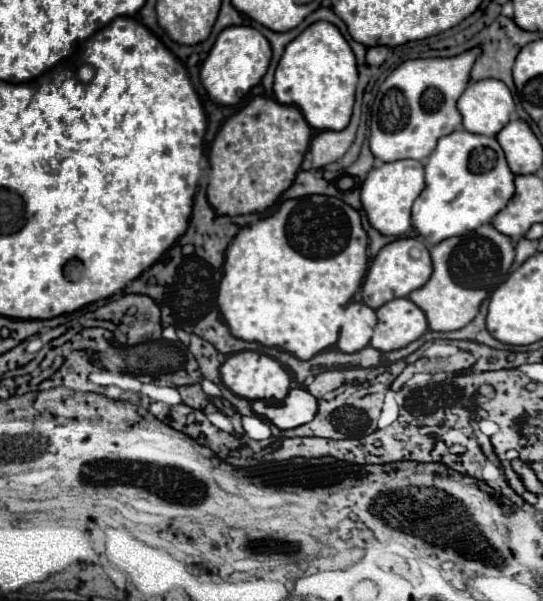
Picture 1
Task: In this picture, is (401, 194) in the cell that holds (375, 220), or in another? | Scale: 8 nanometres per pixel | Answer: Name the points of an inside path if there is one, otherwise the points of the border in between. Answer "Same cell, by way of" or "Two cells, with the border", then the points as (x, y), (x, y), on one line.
Same cell, by way of (384, 206)

